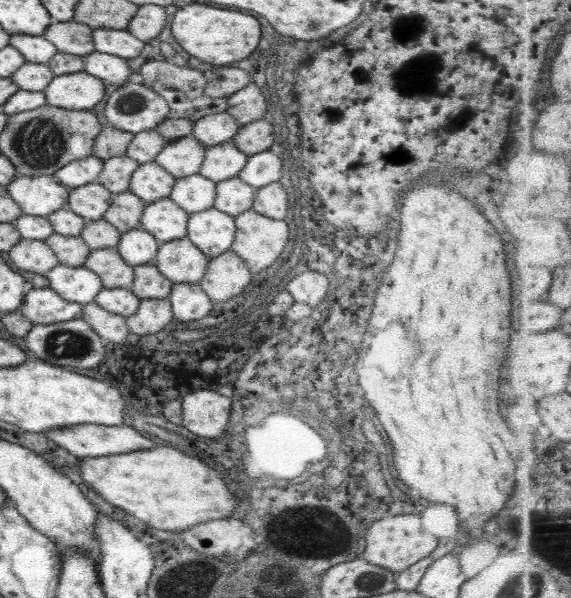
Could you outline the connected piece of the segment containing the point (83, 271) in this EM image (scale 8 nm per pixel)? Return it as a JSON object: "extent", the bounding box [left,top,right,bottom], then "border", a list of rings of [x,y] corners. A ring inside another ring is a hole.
{"extent":[45,263,104,305],"border":[[[59,263],[46,272],[45,277],[49,280],[49,288],[63,300],[83,305],[93,303],[97,293],[104,287],[99,276],[83,266],[70,267]]]}

